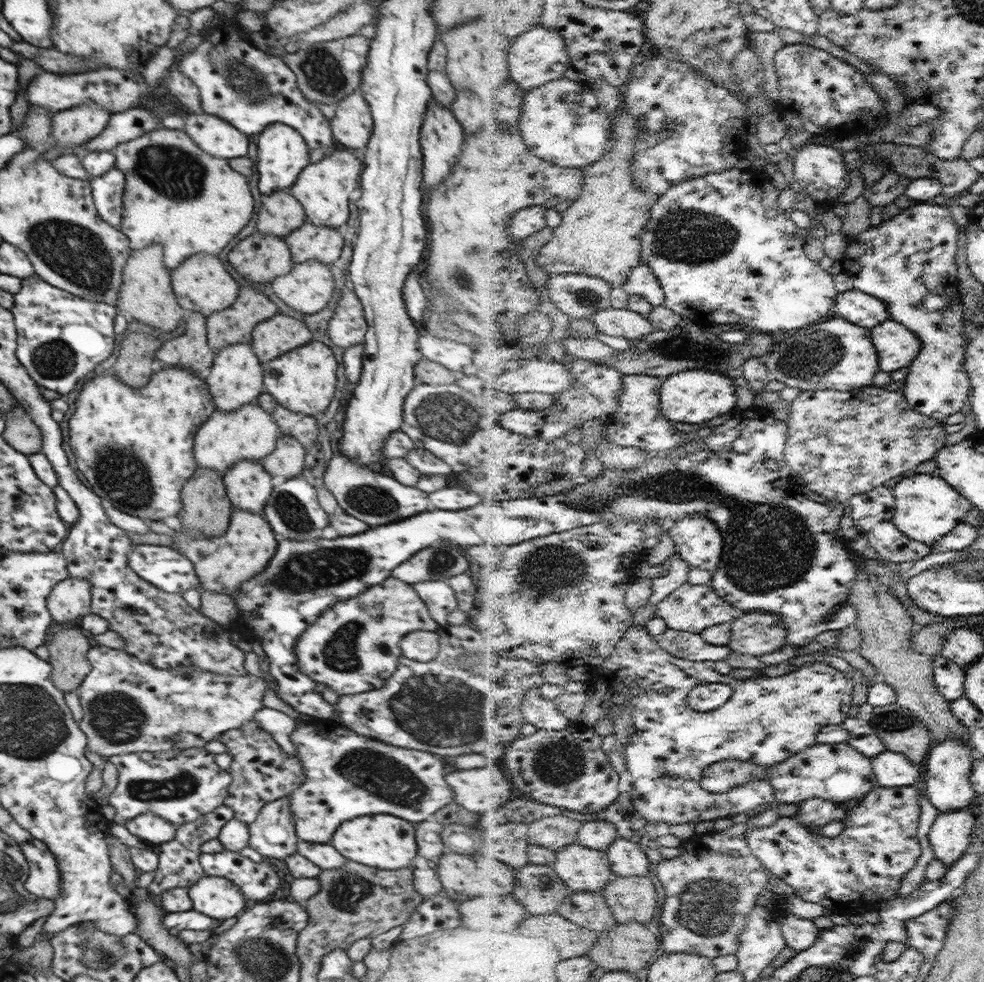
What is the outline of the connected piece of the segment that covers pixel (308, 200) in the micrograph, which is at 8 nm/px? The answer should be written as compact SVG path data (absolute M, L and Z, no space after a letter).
M343 147L324 155L324 158L317 163L308 164L288 189L290 194L304 206L305 222L318 227L344 229L350 216L348 200L354 189L359 187L362 166L364 164L348 148Z

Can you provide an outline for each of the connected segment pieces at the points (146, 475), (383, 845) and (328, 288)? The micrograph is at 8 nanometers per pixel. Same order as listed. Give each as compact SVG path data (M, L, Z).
M162 367L158 372L154 372L144 388L128 388L128 386L124 386L122 380L118 380L116 374L95 376L84 384L75 404L77 409L69 419L70 447L72 447L72 452L74 452L74 456L76 457L76 468L78 468L78 472L82 472L84 478L92 485L91 490L102 499L105 504L110 502L108 505L130 516L135 516L143 520L163 521L164 518L181 515L183 511L181 491L184 488L184 483L198 470L193 456L195 434L201 428L201 425L204 424L208 416L211 416L212 412L216 410L214 400L212 400L212 396L210 396L208 384L206 384L205 380L202 380L198 374L192 374L188 368L174 367Z
M359 816L356 820L344 822L332 836L332 846L346 858L389 871L410 866L416 856L414 826L396 816Z
M306 260L294 263L288 274L276 276L271 286L274 294L292 310L316 314L332 298L334 276L330 265L318 260Z

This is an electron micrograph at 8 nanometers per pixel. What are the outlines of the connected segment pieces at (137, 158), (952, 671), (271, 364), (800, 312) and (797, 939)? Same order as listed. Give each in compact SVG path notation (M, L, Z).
M161 127L134 140L116 144L116 148L110 151L116 155L116 167L126 180L124 214L118 230L129 238L131 250L144 250L146 246L160 244L164 248L164 266L170 271L198 252L217 256L252 219L254 198L245 176L232 170L226 160L212 158L200 150L183 129Z
M936 654L935 684L948 701L959 699L966 694L966 676L964 668L948 657Z
M312 340L263 363L262 368L264 391L273 396L280 406L292 412L302 412L306 416L314 417L328 408L336 394L338 363L334 353L324 342Z
M750 166L746 169L734 167L724 172L710 172L708 175L686 180L662 195L653 208L652 220L648 223L647 230L643 235L643 260L655 269L656 276L659 276L660 281L662 281L667 296L665 306L669 309L672 308L678 314L682 314L684 319L689 319L706 328L712 323L744 324L748 327L751 326L754 330L766 333L781 330L793 333L809 324L821 322L822 318L826 320L831 317L841 294L834 284L834 271L824 270L822 264L808 256L808 252L806 252L808 236L800 236L800 232L797 234L798 228L796 226L798 224L792 218L791 213L780 206L780 194L782 194L782 190L772 182L765 171L761 172Z
M788 912L780 919L788 947L795 949L797 953L811 948L820 939L822 929L818 924L809 919L801 918Z

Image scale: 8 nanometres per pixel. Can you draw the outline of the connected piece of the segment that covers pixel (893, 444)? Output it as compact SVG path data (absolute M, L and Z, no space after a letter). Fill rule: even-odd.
M876 384L846 392L838 389L801 391L792 402L792 418L788 422L791 428L786 456L804 488L846 505L850 505L854 496L873 492L888 480L917 469L946 447L947 433L938 419L913 409L904 389L892 391Z

